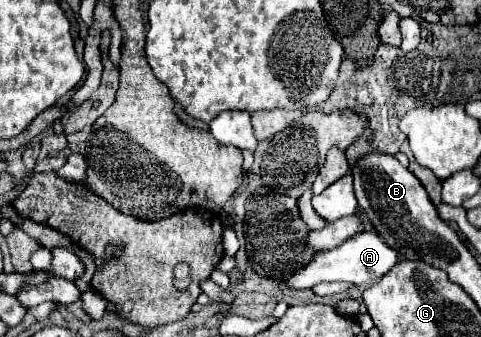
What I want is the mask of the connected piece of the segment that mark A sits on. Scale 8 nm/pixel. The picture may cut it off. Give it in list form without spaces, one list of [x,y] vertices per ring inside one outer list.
[[[367,231],[367,233],[359,233],[357,237],[351,237],[349,241],[345,241],[335,249],[329,249],[325,253],[321,251],[309,265],[305,265],[305,269],[299,269],[291,277],[287,277],[285,283],[295,289],[311,289],[313,285],[319,285],[323,281],[327,283],[347,281],[355,285],[367,285],[369,281],[387,275],[397,263],[399,263],[399,253],[393,247],[389,247],[377,233]]]

